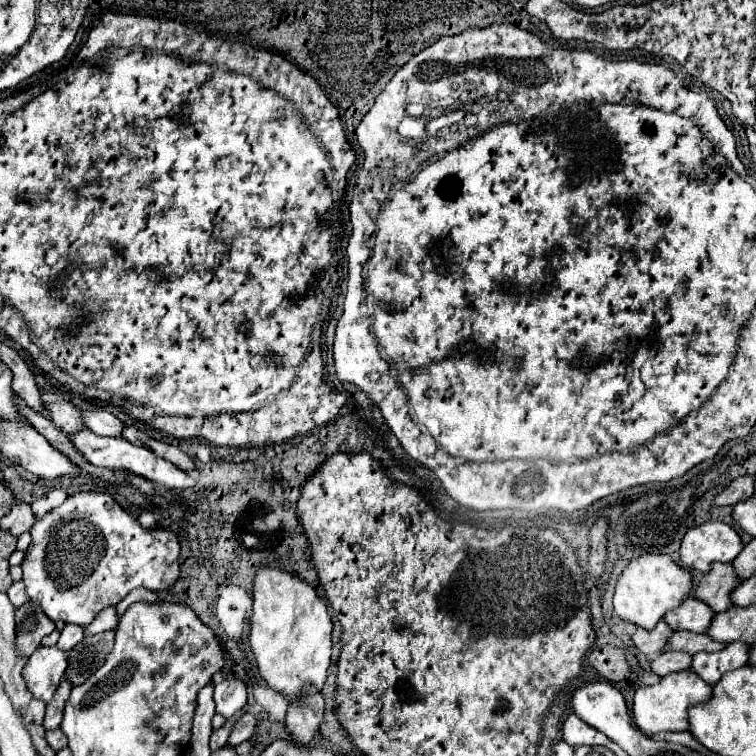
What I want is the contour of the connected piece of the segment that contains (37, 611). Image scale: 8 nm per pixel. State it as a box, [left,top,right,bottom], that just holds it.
[16,601,54,657]

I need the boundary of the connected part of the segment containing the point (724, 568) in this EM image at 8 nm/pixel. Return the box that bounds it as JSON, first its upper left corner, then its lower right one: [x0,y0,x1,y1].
[696,563,740,613]

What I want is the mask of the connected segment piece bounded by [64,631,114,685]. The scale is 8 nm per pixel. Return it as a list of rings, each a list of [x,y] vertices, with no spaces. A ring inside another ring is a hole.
[[[114,631],[98,633],[84,637],[74,649],[70,649],[68,655],[68,669],[66,669],[66,679],[72,685],[84,683],[94,671],[102,667],[106,661],[108,653],[114,647]]]

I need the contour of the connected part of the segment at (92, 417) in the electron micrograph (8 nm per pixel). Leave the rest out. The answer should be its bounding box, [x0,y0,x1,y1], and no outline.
[82,409,124,437]

